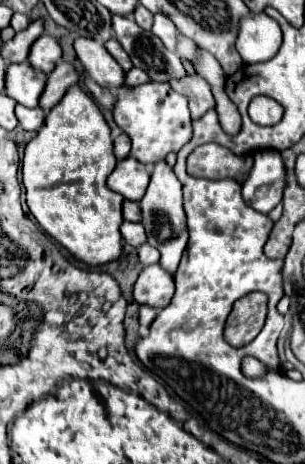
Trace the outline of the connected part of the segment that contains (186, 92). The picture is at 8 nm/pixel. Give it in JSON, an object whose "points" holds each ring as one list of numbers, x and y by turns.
{"points":[[185,74,181,80,169,80,169,84,175,88,175,92,183,94,189,100,191,118,199,118,203,112,215,106,211,86,199,74]]}

